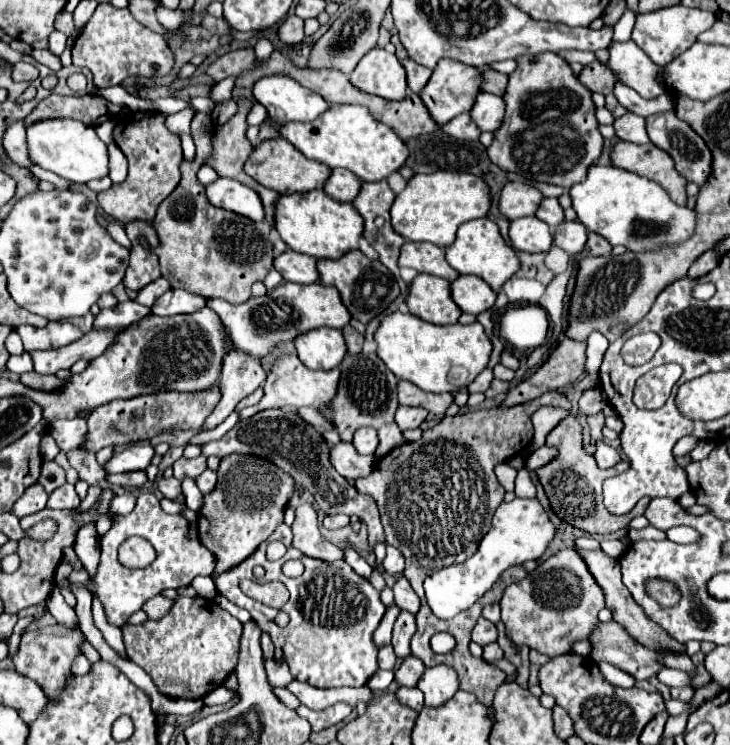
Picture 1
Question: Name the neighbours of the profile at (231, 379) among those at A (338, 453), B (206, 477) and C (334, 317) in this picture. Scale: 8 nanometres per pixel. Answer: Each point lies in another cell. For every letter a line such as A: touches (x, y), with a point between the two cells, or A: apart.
A: apart
B: apart
C: touches (245, 352)

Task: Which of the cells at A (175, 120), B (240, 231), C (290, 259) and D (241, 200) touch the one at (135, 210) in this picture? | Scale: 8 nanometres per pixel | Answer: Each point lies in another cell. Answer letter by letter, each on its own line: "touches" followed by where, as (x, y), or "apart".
A: touches (176, 134)
B: touches (172, 191)
C: apart
D: apart

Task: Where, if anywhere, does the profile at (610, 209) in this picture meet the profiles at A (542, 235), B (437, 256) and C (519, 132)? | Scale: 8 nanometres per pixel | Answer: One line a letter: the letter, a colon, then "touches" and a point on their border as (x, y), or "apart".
A: apart
B: apart
C: touches (585, 178)

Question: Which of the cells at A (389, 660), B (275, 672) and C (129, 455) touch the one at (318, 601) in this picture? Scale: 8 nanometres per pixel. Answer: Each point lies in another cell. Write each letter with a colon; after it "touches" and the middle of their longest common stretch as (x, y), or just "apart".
A: touches (377, 658)
B: touches (286, 664)
C: apart

